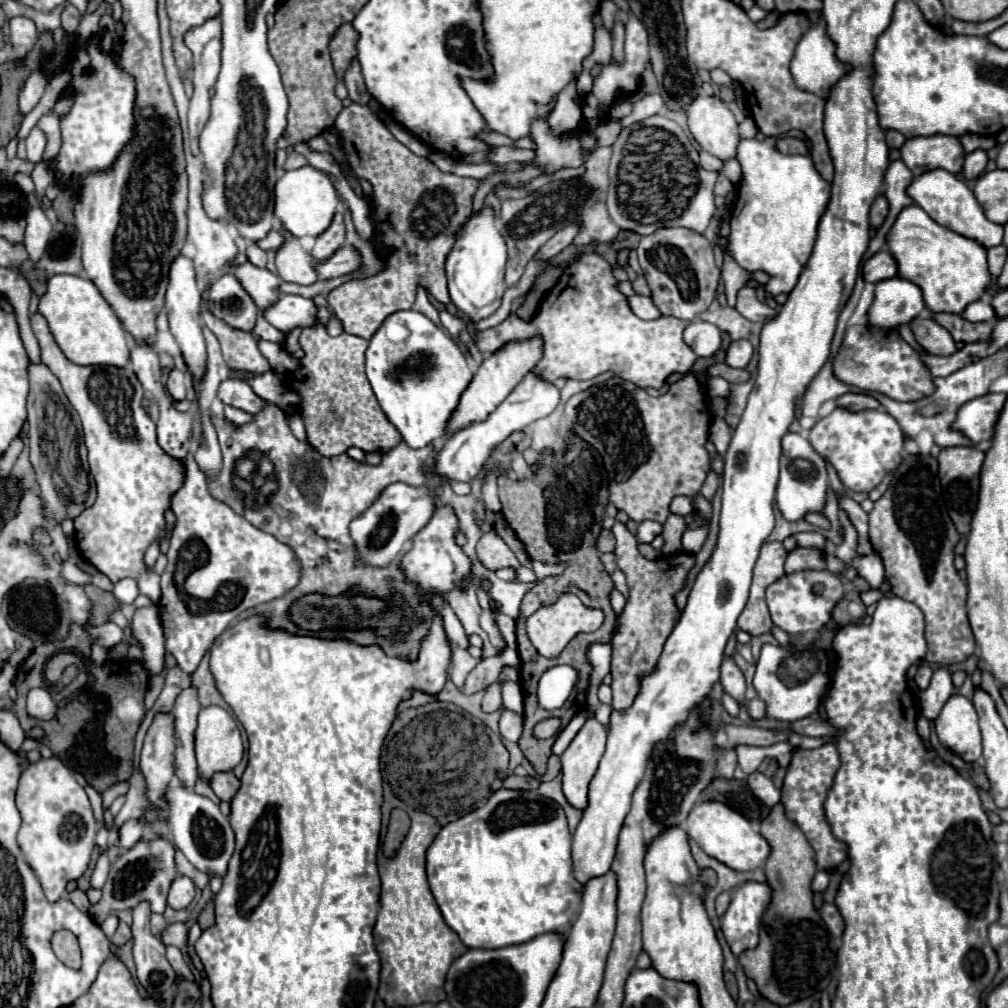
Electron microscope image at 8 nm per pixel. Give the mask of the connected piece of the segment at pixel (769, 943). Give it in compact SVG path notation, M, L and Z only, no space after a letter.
M778 802L762 822L760 834L772 846L772 852L764 864L772 898L760 918L760 944L754 950L746 950L738 962L744 968L744 974L756 982L758 992L768 1002L786 1006L808 998L830 984L836 946L830 944L824 920L814 908L814 894L810 890L810 882L816 874L814 850L798 824L786 818L782 802Z

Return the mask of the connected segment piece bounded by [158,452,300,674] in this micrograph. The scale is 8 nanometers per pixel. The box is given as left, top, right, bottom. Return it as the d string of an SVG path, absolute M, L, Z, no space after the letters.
M191 452L186 458L186 480L182 488L172 496L172 510L176 518L180 518L180 522L174 528L170 548L166 552L168 566L162 572L162 598L158 602L158 608L164 626L166 650L174 654L178 666L184 672L192 674L212 642L248 608L280 598L286 590L296 586L300 578L300 566L292 548L258 530L246 518L234 514L234 510L230 510L226 504L212 498L206 486L206 478L194 462Z

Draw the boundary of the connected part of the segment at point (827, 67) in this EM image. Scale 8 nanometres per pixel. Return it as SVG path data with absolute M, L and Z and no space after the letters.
M818 20L802 36L790 70L798 88L822 98L826 98L830 86L834 86L834 82L838 82L838 78L842 78L842 74L848 70L846 64L834 58L834 42L830 42L830 38L826 36L824 20Z

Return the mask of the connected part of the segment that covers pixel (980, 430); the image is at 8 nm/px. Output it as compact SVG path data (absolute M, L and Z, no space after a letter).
M986 394L966 402L958 408L952 428L970 438L974 444L990 440L1004 402L1006 394Z

